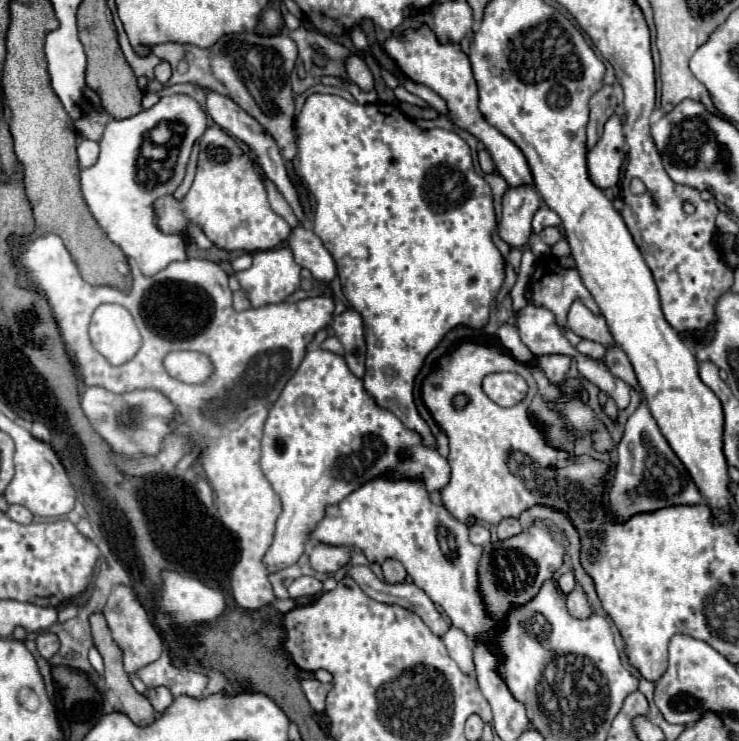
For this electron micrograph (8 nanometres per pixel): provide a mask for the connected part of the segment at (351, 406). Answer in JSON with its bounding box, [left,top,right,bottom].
[261,349,451,573]

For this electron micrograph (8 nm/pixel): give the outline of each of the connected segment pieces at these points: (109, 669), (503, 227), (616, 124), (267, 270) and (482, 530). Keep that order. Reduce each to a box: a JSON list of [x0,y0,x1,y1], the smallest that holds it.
[[89,613,157,725],[499,183,541,247],[587,115,625,189],[235,247,301,307],[469,525,489,545]]

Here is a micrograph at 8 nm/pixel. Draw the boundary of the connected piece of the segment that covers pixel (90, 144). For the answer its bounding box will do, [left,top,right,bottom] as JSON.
[77,137,99,167]

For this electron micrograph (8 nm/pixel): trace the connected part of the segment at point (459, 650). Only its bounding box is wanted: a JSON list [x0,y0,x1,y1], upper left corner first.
[441,627,475,675]

